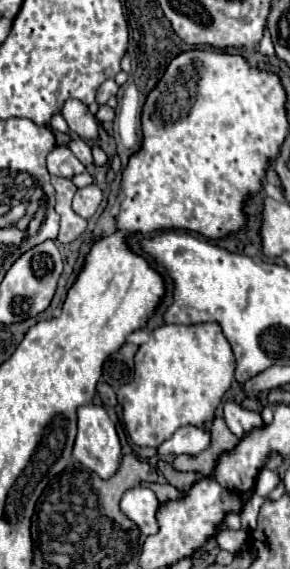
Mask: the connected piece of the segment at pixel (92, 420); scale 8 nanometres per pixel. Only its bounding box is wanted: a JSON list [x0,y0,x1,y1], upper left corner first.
[73,404,121,479]

